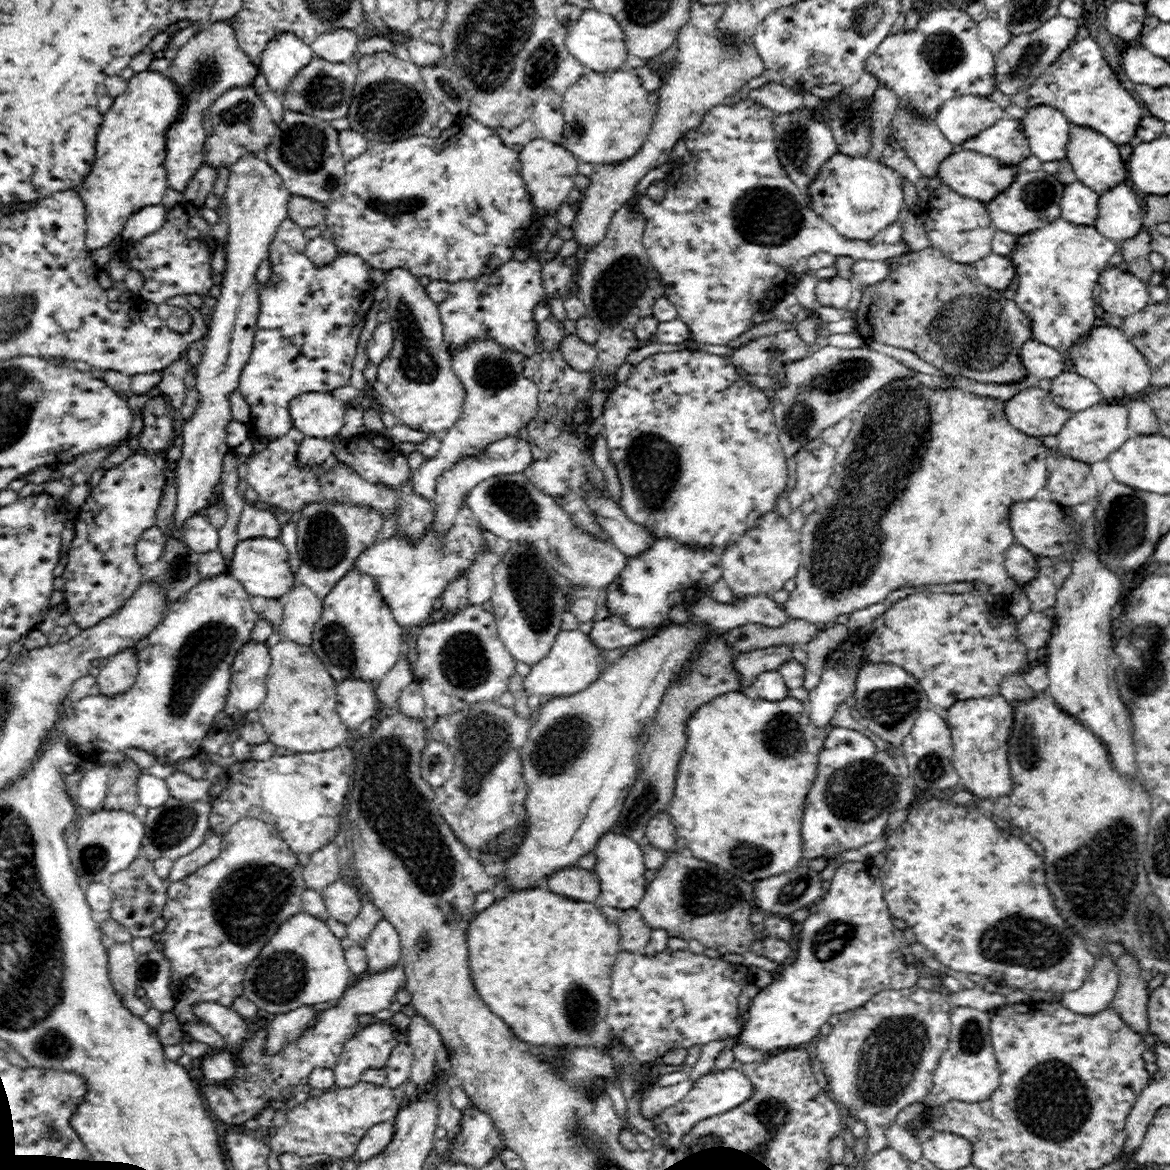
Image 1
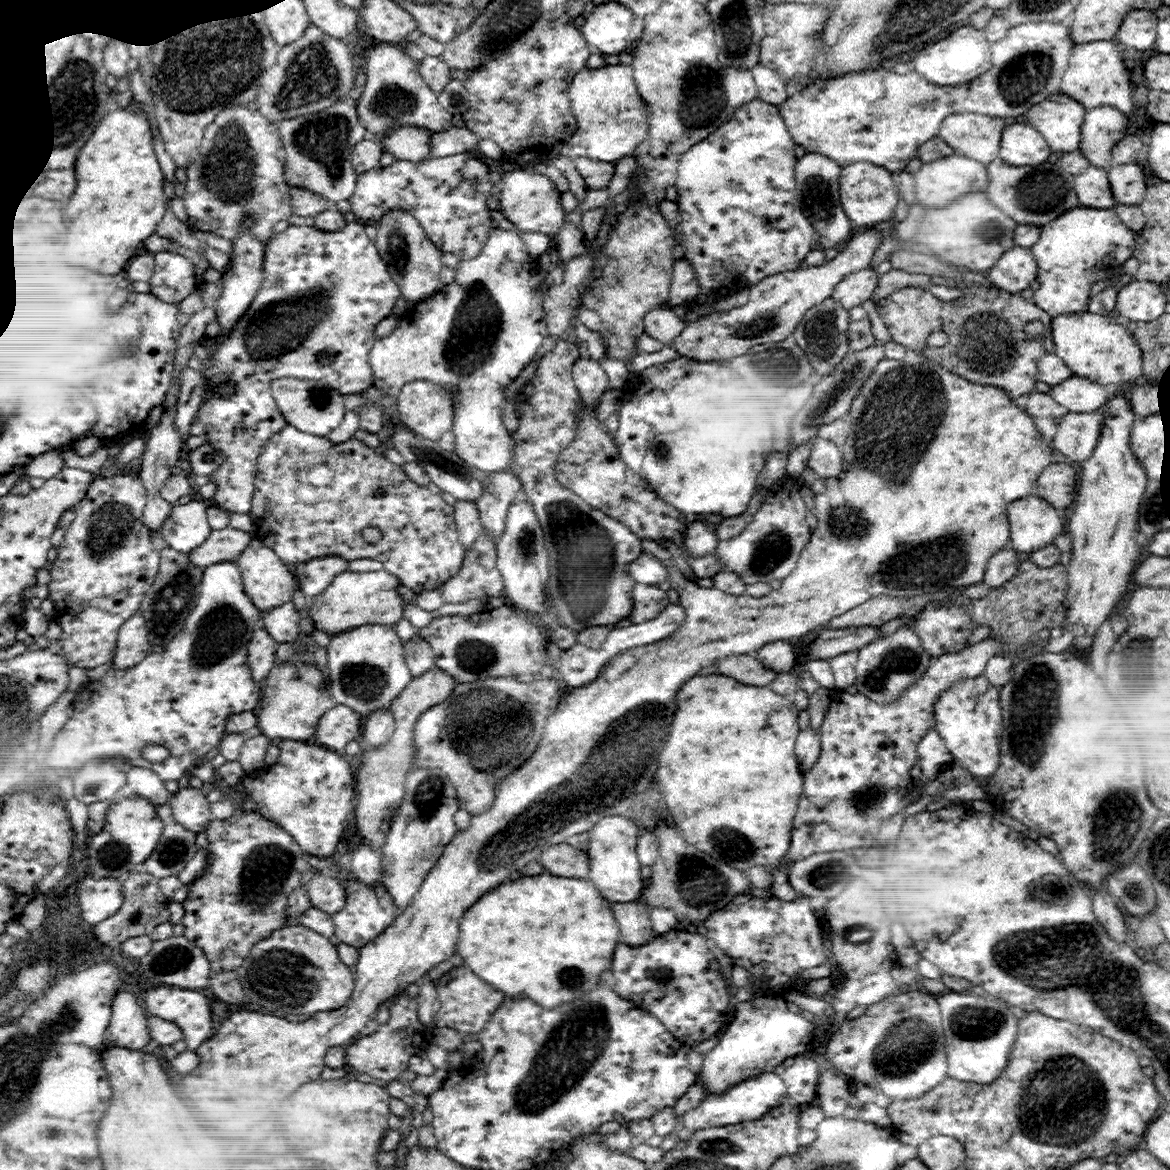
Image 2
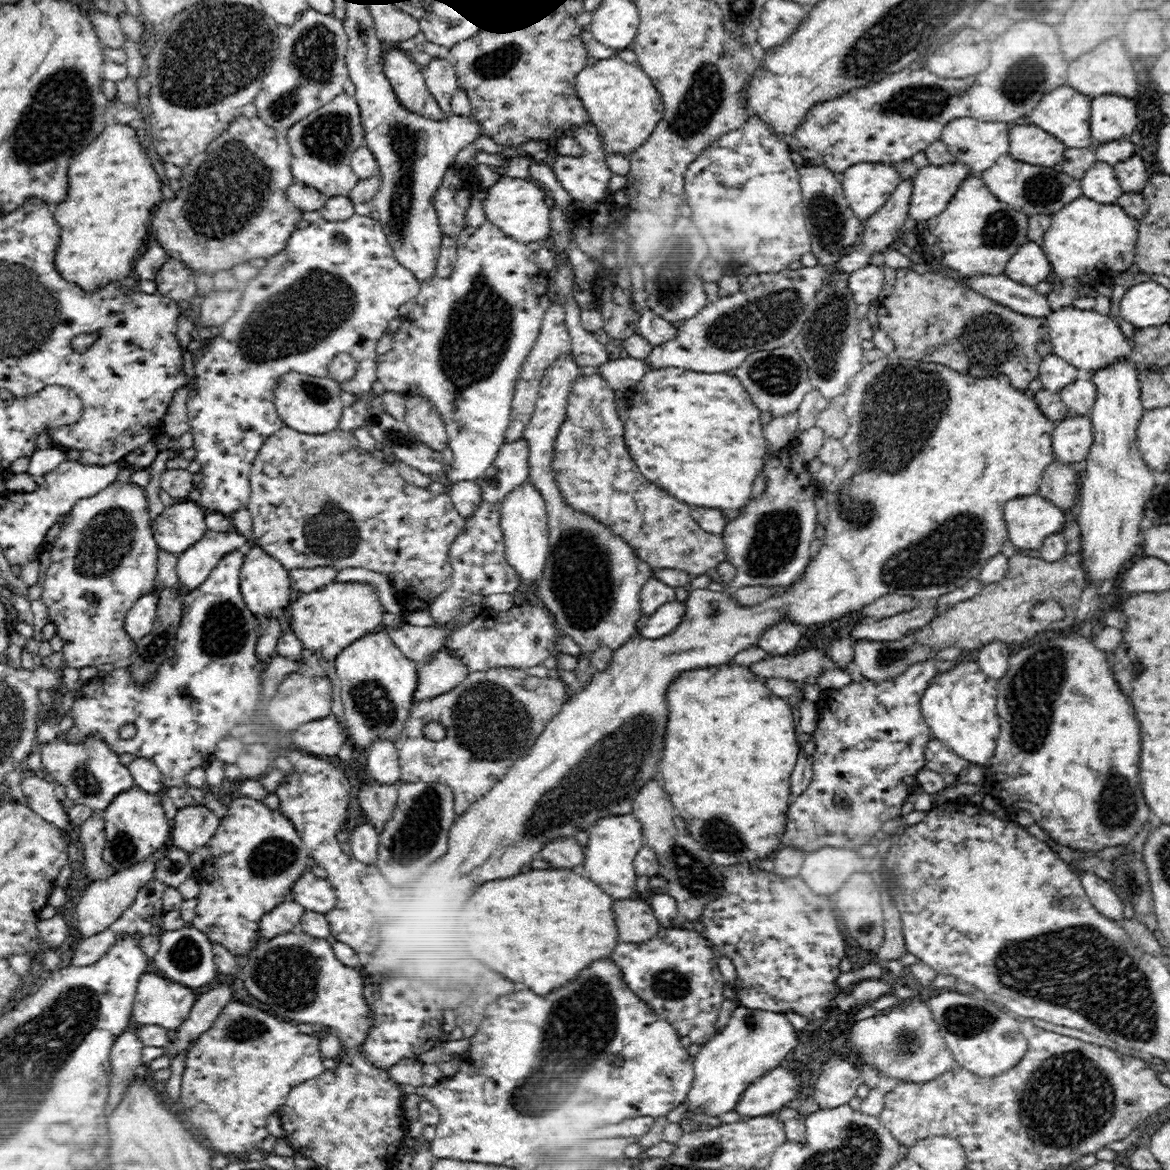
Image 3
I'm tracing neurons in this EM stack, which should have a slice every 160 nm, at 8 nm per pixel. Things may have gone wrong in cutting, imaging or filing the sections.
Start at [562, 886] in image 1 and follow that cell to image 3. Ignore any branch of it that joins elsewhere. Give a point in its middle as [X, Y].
[564, 853]

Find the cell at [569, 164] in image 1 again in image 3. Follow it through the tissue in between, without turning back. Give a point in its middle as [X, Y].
[517, 208]

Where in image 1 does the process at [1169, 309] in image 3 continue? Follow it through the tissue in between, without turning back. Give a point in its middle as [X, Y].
[1121, 294]

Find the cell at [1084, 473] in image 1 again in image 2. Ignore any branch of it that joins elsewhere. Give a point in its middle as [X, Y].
[1056, 484]

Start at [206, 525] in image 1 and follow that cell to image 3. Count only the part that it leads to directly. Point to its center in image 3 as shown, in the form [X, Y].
[179, 526]

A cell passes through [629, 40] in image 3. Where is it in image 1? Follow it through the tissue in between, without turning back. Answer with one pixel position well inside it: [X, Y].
[597, 40]

